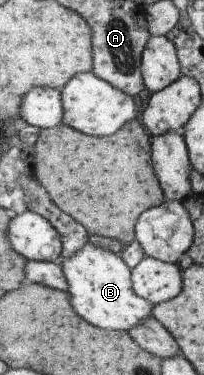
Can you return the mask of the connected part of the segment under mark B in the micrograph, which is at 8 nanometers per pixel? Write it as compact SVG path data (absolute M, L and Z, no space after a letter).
M87 241L73 255L61 257L59 265L68 283L67 293L73 311L87 323L102 327L103 330L127 332L152 315L153 305L132 290L131 269L122 260L120 253L116 254Z

